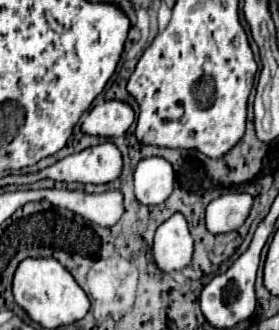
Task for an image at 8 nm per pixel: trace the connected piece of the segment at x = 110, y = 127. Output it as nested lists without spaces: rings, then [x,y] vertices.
[[[108,100],[96,104],[82,122],[82,132],[90,136],[104,136],[104,138],[118,138],[122,136],[130,124],[134,122],[134,110],[126,102]]]

